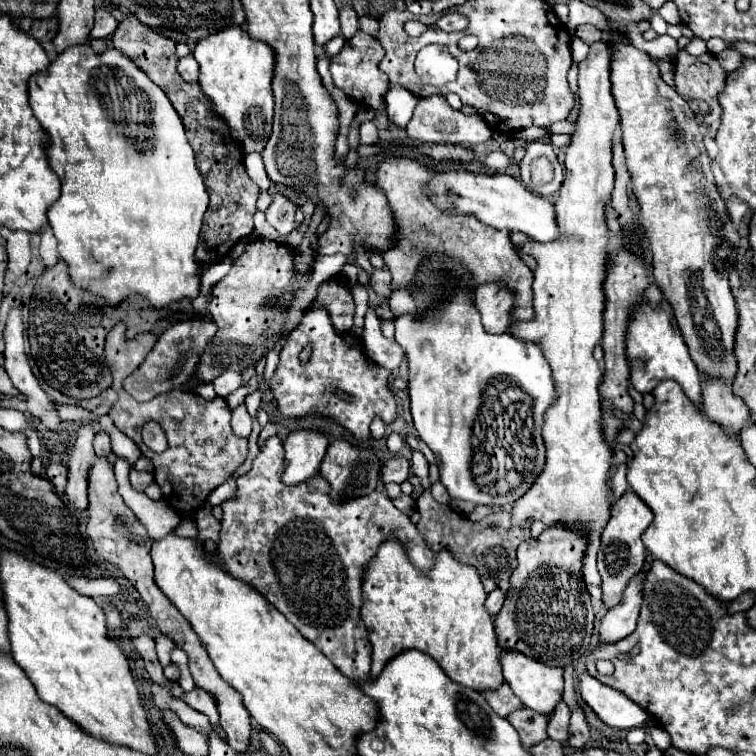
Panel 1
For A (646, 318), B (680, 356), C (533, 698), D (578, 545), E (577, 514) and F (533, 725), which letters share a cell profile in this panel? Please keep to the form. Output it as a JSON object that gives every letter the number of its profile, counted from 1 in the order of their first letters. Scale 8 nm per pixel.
{"A":1,"B":1,"C":2,"D":3,"E":4,"F":5}

